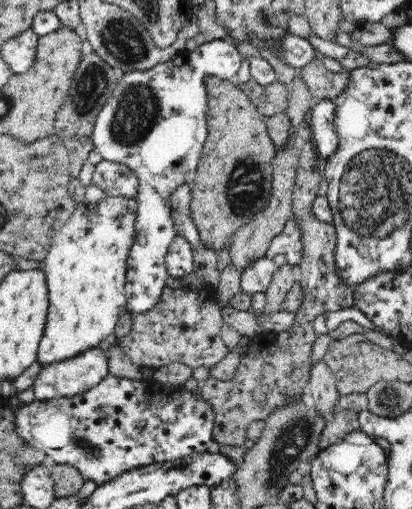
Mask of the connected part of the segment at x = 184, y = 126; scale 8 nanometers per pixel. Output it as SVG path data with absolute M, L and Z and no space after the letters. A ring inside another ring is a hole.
M225 37L205 41L194 51L183 50L180 55L166 63L159 63L156 67L143 71L132 71L118 81L111 93L111 98L103 105L97 115L93 132L92 144L103 160L126 165L139 180L138 200L135 217L135 243L129 249L127 257L127 275L125 277L127 312L133 314L149 311L161 299L165 289L168 269L164 257L167 255L169 244L176 236L174 221L172 220L169 197L175 193L177 187L185 181L185 173L193 171L201 159L201 152L208 136L207 108L208 94L206 91L206 77L215 75L219 79L229 81L233 85L241 84L239 69L243 61L236 49L236 45Z

